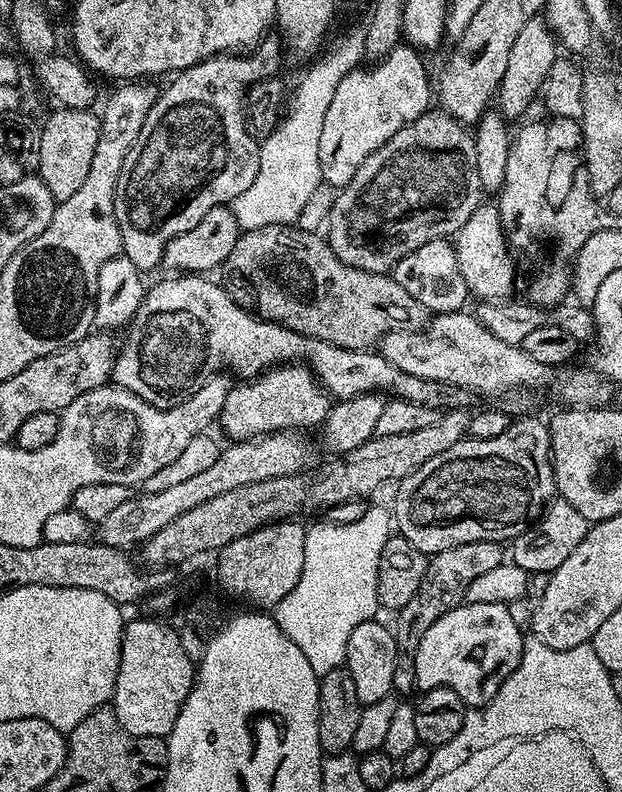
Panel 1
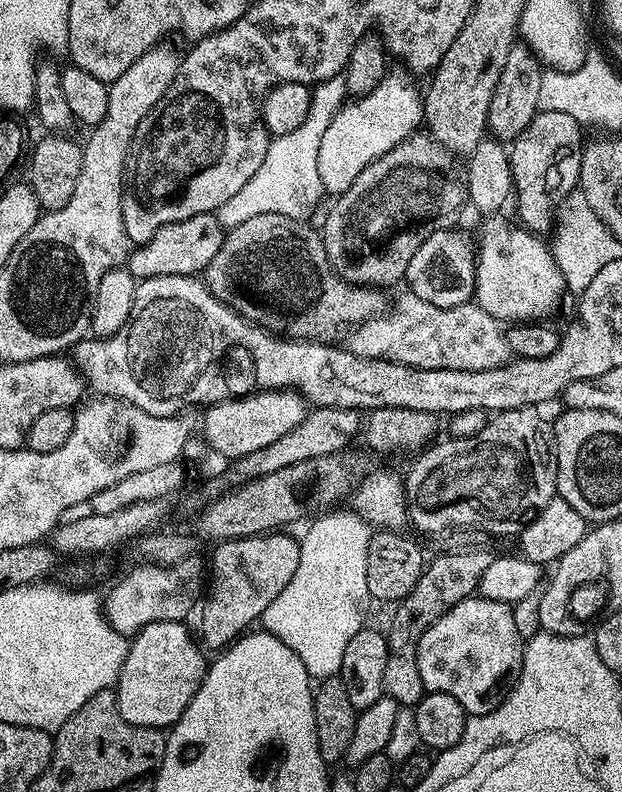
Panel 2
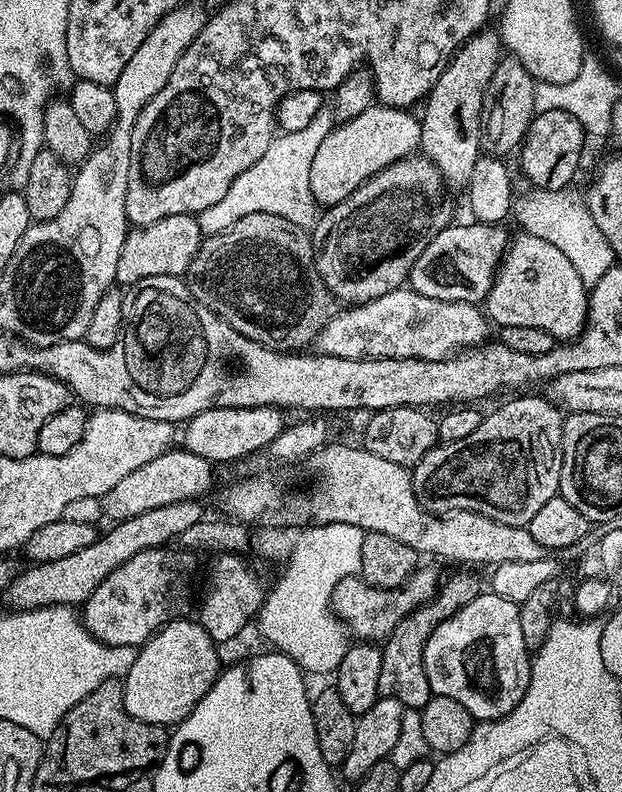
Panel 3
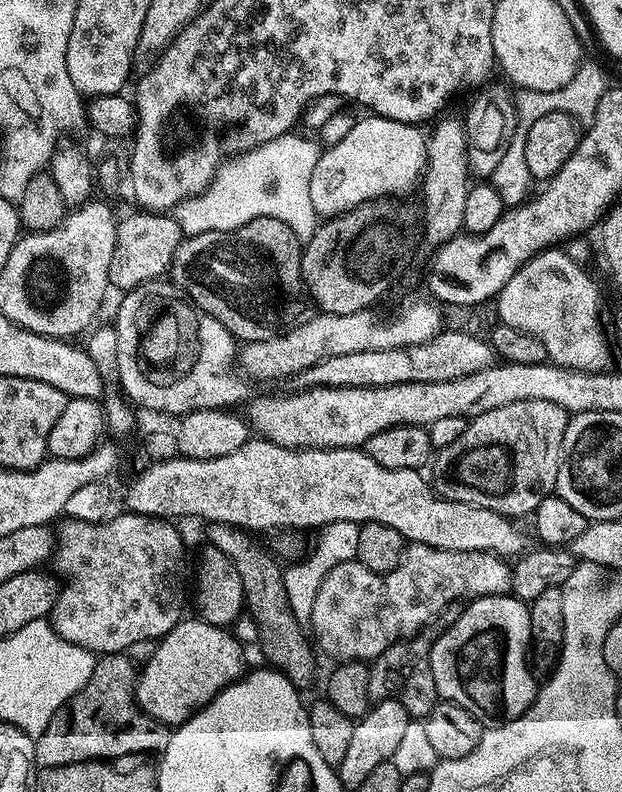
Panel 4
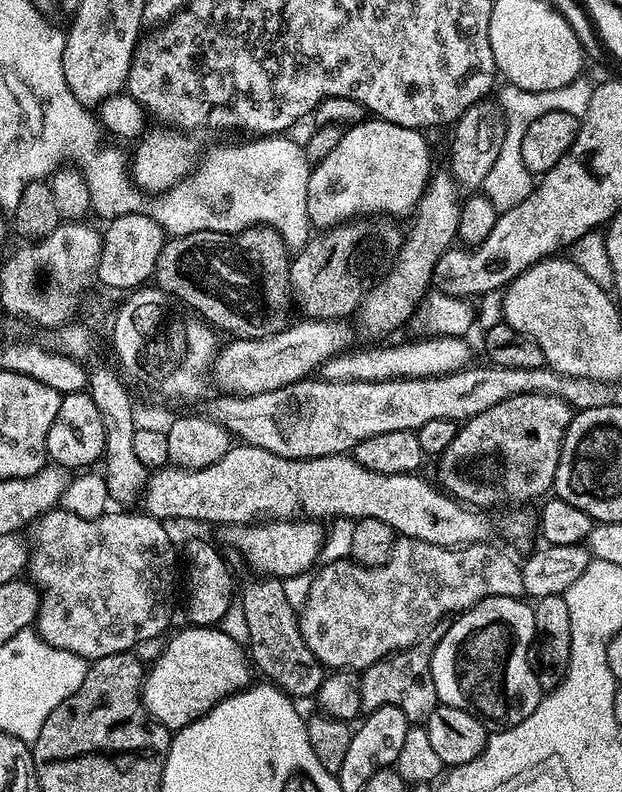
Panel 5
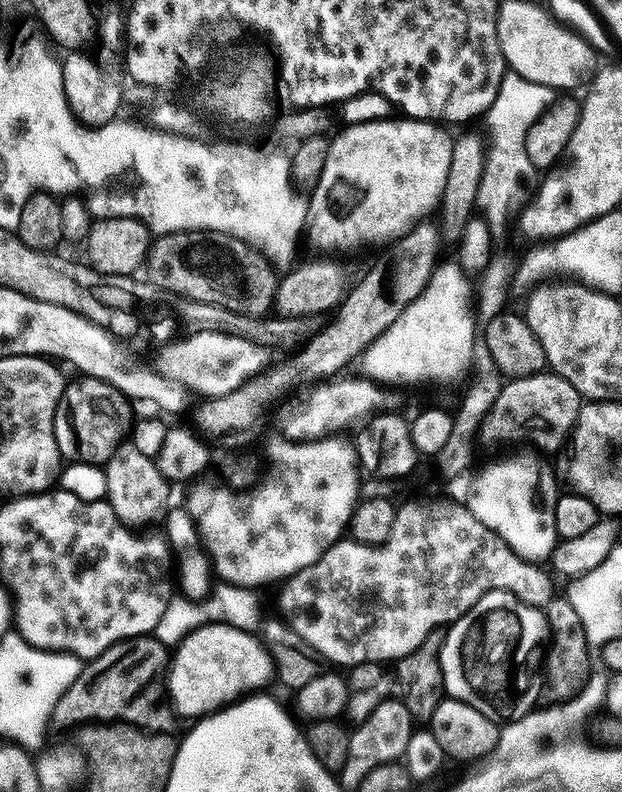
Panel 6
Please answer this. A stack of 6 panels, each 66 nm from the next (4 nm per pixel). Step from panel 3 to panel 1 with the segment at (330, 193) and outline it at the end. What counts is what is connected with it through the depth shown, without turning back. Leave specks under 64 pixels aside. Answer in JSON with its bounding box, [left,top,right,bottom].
[320,46,434,188]

